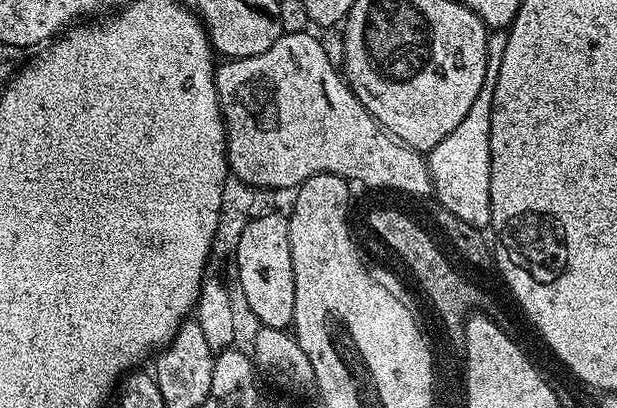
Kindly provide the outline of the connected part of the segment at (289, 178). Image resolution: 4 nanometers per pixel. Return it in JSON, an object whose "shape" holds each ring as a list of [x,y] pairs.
{"shape":[[[287,30],[277,38],[277,42],[273,42],[273,46],[269,46],[269,50],[265,50],[265,54],[253,54],[253,58],[241,58],[240,60],[224,59],[215,69],[215,89],[219,95],[219,109],[223,115],[223,124],[227,128],[227,167],[232,177],[247,183],[251,187],[299,187],[309,178],[313,178],[322,172],[328,172],[348,182],[352,182],[356,177],[363,177],[363,180],[370,181],[371,184],[385,184],[389,190],[394,188],[410,189],[421,198],[432,195],[432,177],[424,153],[416,152],[409,145],[396,140],[387,129],[382,128],[371,117],[369,110],[365,110],[365,106],[361,106],[361,102],[353,94],[351,87],[347,85],[347,81],[341,75],[336,61],[334,64],[331,61],[330,54],[323,49],[322,42],[317,37],[310,36],[307,32]]]}

